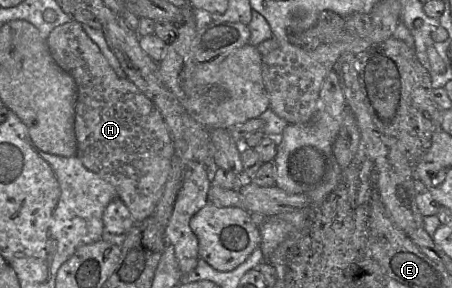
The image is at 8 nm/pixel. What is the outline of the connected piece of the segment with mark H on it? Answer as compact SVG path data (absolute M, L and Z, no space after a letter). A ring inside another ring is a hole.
M72 19L55 27L47 39L49 52L55 63L72 76L77 86L74 132L77 140L77 156L83 165L114 186L119 198L129 209L136 225L150 217L172 171L176 156L174 142L163 116L156 105L127 78L119 78L109 62L83 30L83 25Z

